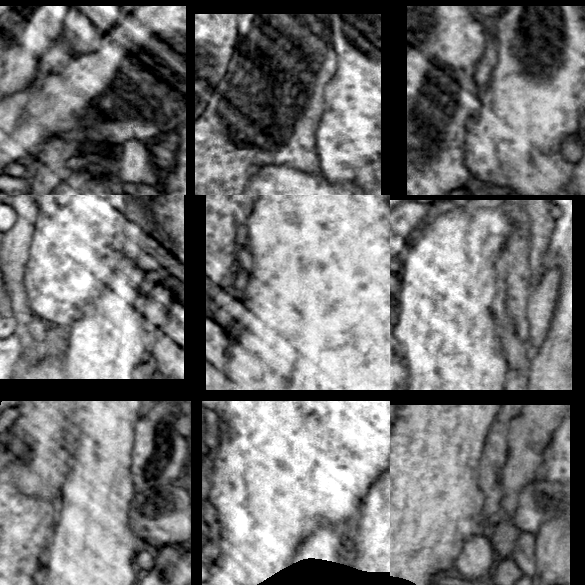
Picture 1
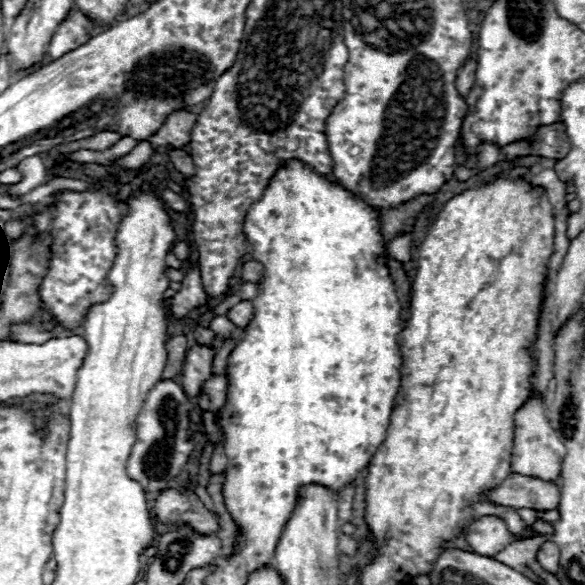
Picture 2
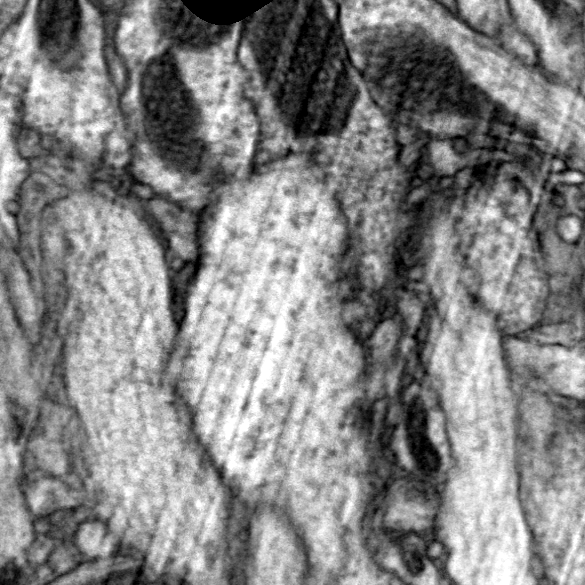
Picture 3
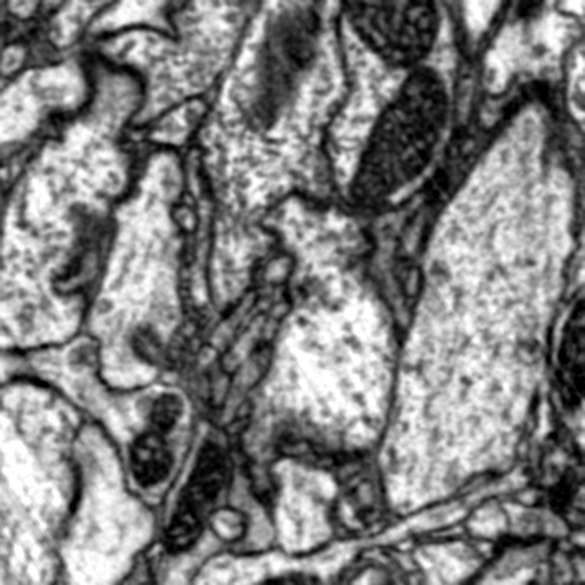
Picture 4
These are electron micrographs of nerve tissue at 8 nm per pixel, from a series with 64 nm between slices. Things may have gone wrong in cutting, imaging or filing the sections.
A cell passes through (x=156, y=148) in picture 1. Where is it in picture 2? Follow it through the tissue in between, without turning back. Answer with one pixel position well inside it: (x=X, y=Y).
(x=183, y=163)

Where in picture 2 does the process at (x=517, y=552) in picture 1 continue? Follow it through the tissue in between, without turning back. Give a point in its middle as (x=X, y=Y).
(x=548, y=555)

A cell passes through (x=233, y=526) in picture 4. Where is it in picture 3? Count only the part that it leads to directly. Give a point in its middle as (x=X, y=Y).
(x=411, y=506)

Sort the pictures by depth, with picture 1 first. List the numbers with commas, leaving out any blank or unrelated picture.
1, 3, 2, 4

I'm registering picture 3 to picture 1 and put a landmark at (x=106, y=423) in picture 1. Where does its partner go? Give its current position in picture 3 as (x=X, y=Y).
(x=474, y=412)

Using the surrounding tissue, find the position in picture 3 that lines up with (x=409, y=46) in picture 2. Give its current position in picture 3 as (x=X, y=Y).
(x=175, y=46)

